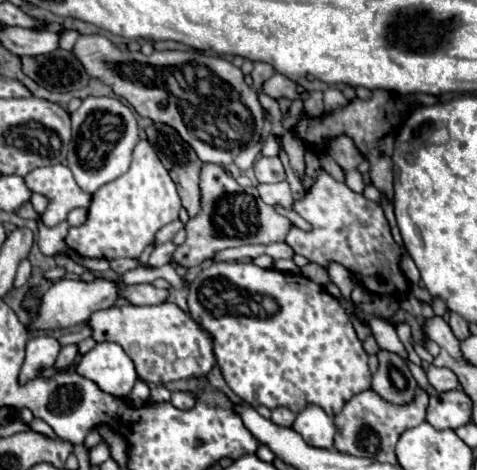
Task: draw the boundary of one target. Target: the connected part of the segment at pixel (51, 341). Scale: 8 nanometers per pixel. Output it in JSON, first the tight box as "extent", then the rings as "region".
{"extent":[20,337,60,383],"region":[[[30,337],[26,343],[26,359],[20,369],[20,381],[26,383],[40,375],[42,369],[50,369],[58,357],[60,343],[54,337]]]}

